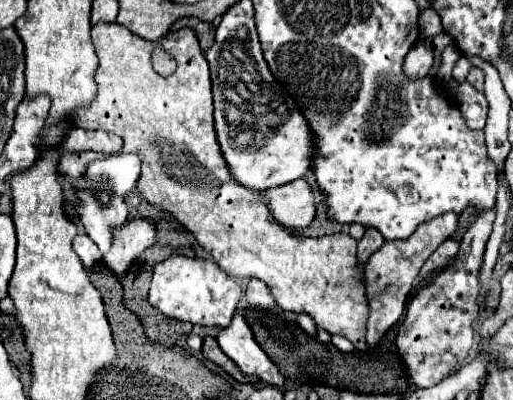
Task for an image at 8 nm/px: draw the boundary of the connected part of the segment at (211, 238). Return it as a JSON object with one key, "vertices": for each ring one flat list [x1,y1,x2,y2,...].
{"vertices":[[99,22,93,26,93,46,99,58,99,66,95,70,97,96,91,104,75,108,65,124,51,128,51,132,43,132,37,138,35,148,41,150,47,146,57,146,61,140,61,132,67,132,71,126,83,130,105,130,109,134,117,134,123,138,123,152,135,152,141,158,143,172,137,184,137,192,155,208,167,210,173,214,195,238,197,242,213,256,219,268,233,278,258,278,269,284,275,302,293,314,309,314,319,328,325,328,329,334,347,336,357,350,365,350,365,322,367,322,367,296,363,274,357,268,357,242,349,234,331,234,323,238,307,238,295,236,281,226,273,224,271,212,261,204,261,192,247,190,241,184,231,180,231,172,227,172,227,164,223,164,223,156,219,152,219,144,215,140,213,128,213,96,211,96,211,78,209,64,199,48,199,40,191,28,181,28,169,32,161,46,177,60,175,74,163,78,151,68,151,48,153,44,131,34,125,26,117,22]]}

